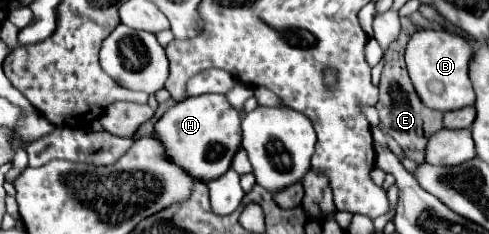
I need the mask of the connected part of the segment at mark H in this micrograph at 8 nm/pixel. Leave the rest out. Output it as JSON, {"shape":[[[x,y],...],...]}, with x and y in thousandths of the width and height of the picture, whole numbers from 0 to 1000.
{"shape":[[[405,406],[405,415],[384,415],[360,449],[352,449],[315,534],[315,585],[331,611],[339,671],[364,705],[380,748],[389,748],[401,774],[425,782],[434,765],[446,765],[474,697],[479,654],[491,628],[495,603],[495,560],[491,560],[491,500],[487,474],[466,440],[462,406]]]}

